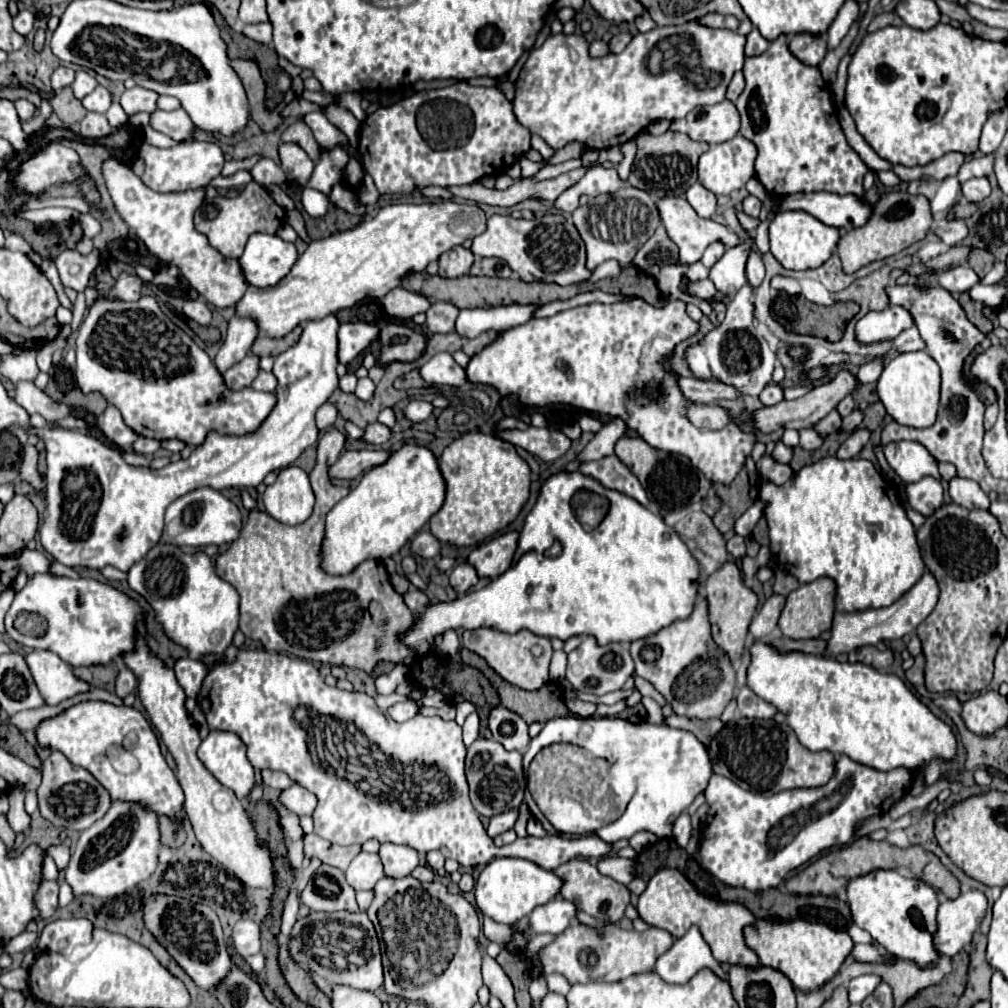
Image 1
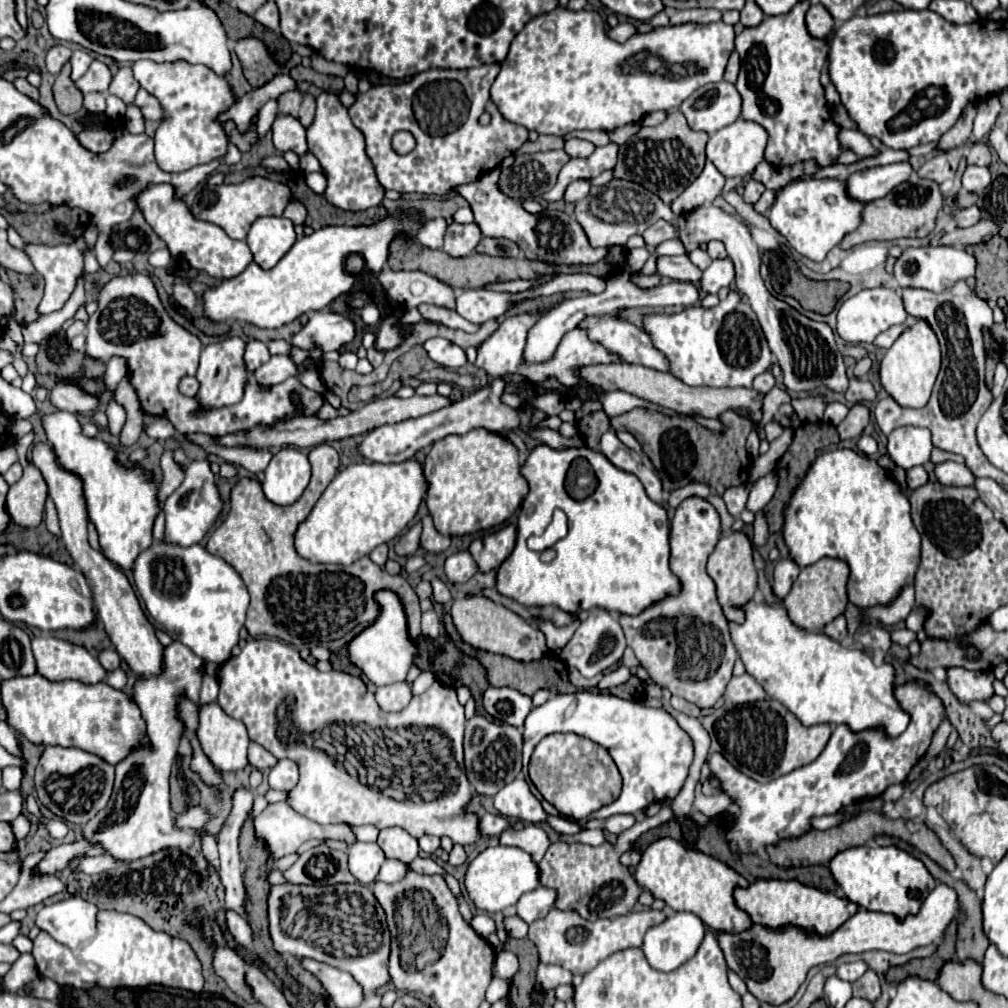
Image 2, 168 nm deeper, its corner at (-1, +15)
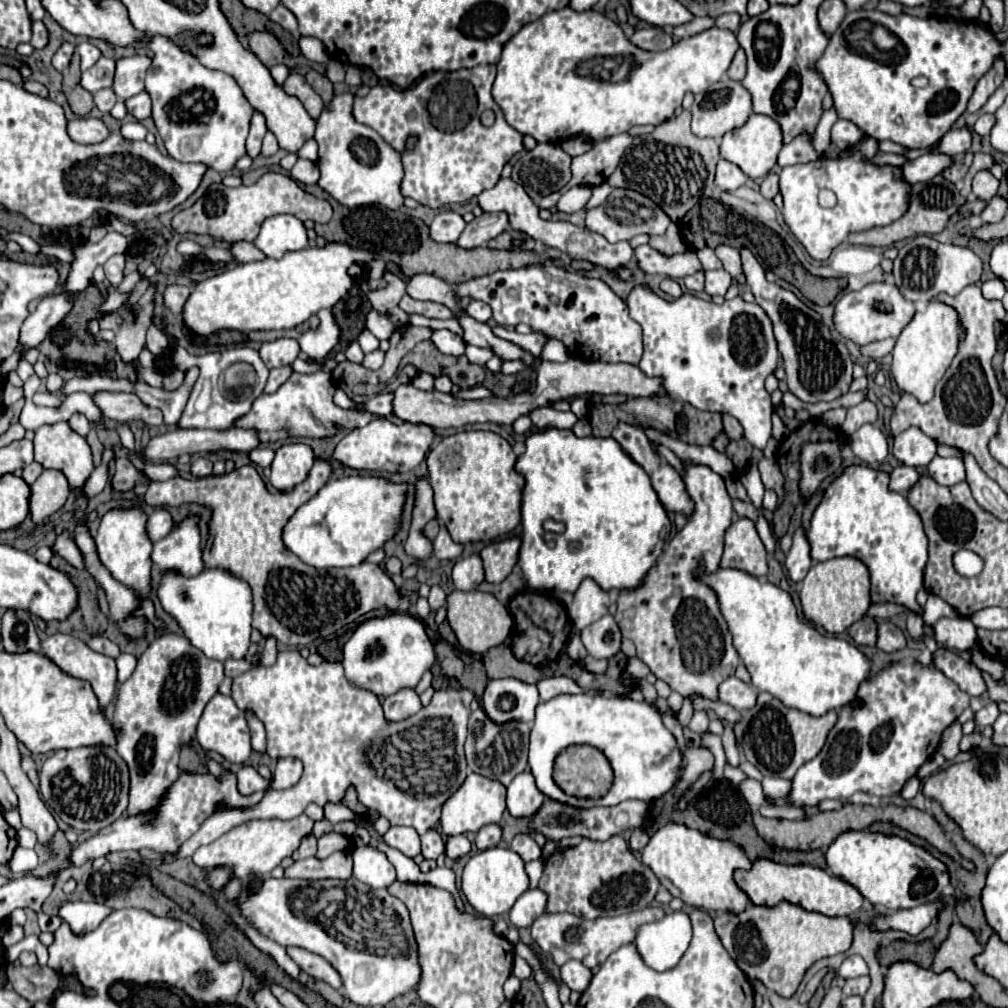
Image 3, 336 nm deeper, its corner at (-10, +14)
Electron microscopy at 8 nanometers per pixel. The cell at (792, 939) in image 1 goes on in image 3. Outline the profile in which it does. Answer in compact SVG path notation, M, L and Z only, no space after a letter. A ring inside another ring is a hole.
M755 859L749 871L737 869L733 879L739 885L739 889L743 889L755 905L777 905L779 901L789 901L789 903L801 905L807 911L817 911L829 917L853 915L863 905L861 893L851 883L843 881L841 877L829 875L821 867L813 867L807 863L783 865L771 859Z

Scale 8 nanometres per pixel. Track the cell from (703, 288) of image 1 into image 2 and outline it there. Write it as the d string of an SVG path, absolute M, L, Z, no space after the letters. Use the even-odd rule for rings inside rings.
M686 254L684 256L660 256L658 274L662 278L692 282L692 284L698 284L702 278L702 270L698 266L694 266Z

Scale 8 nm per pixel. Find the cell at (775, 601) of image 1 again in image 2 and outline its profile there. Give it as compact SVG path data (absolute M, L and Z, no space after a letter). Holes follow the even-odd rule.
M780 560L774 568L774 582L772 582L772 592L778 600L784 600L788 590L792 588L794 580L798 578L800 568L792 560Z

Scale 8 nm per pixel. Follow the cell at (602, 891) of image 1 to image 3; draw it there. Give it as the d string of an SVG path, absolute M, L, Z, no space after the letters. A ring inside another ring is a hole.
M615 835L605 843L583 839L577 847L555 849L545 859L539 889L547 893L547 913L567 911L581 919L597 919L645 909L655 899L659 881L653 871L629 851L625 839Z

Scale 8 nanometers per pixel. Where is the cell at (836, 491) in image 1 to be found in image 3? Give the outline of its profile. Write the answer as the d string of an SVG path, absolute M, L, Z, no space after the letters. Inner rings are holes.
M853 465L845 469L845 473L835 479L823 495L823 501L813 513L811 527L807 531L811 543L813 561L829 561L833 557L851 555L863 561L871 575L871 601L873 603L899 603L915 613L921 607L915 601L917 591L923 587L923 569L927 563L927 535L923 531L923 523L919 513L905 501L905 495L889 491L889 475L883 471L875 471L871 467Z

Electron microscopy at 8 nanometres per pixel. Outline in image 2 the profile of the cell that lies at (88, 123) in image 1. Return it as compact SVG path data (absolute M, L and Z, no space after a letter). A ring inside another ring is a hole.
M92 92L84 96L84 108L92 114L102 114L106 110L106 94Z

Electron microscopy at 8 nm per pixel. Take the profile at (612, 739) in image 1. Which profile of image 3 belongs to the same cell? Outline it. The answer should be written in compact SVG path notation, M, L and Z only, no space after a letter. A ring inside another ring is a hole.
M557 695L543 701L535 709L535 723L531 729L528 748L528 766L537 781L539 791L557 801L565 801L577 808L609 807L625 799L653 801L667 793L681 773L681 751L675 737L665 729L657 709L645 701L615 699L601 695ZM571 745L593 745L611 763L613 783L605 797L579 799L567 795L553 779L553 765L561 751Z

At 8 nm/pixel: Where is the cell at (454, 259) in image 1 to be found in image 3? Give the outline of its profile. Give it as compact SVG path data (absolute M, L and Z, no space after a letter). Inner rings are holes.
M483 213L481 217L475 217L471 223L467 223L457 245L463 249L475 249L487 245L489 239L497 237L505 229L509 229L507 213Z

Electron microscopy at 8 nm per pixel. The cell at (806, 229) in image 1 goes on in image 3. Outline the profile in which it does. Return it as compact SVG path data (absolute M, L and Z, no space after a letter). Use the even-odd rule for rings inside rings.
M863 135L863 139L851 147L851 157L821 157L819 161L785 167L781 171L779 191L783 195L785 223L813 259L827 259L837 245L847 241L851 231L889 225L909 209L911 185L903 181L901 167L875 165L873 157L877 153L879 143ZM821 189L831 189L837 195L837 205L833 209L819 207L817 195Z

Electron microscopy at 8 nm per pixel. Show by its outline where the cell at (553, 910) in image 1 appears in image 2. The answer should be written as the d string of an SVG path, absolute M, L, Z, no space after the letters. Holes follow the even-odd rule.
M536 888L532 892L526 892L518 904L516 904L516 914L526 920L528 924L530 922L536 922L540 918L544 918L552 908L554 908L554 902L558 898L558 892L552 890L552 888Z

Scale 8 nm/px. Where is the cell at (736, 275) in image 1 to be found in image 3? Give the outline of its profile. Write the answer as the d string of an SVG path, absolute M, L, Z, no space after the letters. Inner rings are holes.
M725 269L705 271L705 293L709 293L709 295L725 295L731 281L733 279L729 277L729 273L725 273Z

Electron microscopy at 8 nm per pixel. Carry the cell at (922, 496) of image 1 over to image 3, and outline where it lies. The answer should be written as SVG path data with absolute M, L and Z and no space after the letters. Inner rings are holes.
M899 465L889 475L889 489L897 491L897 493L907 493L919 481L919 477L921 475L913 467Z

